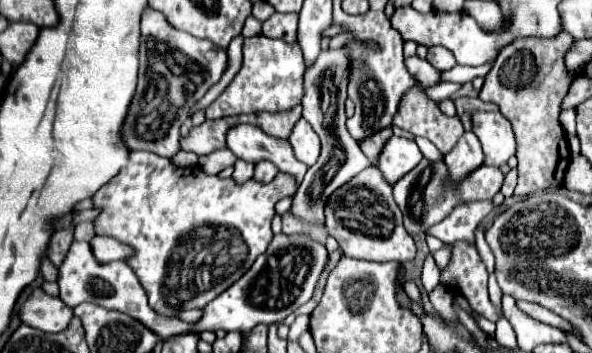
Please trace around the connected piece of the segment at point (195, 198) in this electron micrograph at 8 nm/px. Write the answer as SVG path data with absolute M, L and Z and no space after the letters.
M132 152L130 164L112 182L108 182L106 188L96 192L94 206L102 212L94 220L94 226L96 234L112 236L136 248L136 256L130 258L128 264L140 278L150 300L150 308L160 316L176 318L180 310L204 308L214 300L214 296L220 296L228 286L232 286L262 252L266 252L274 236L270 230L276 214L274 204L280 198L294 194L294 190L294 178L282 172L270 184L248 180L238 186L232 178L224 180L210 176L198 166L178 168L168 158L152 152Z

